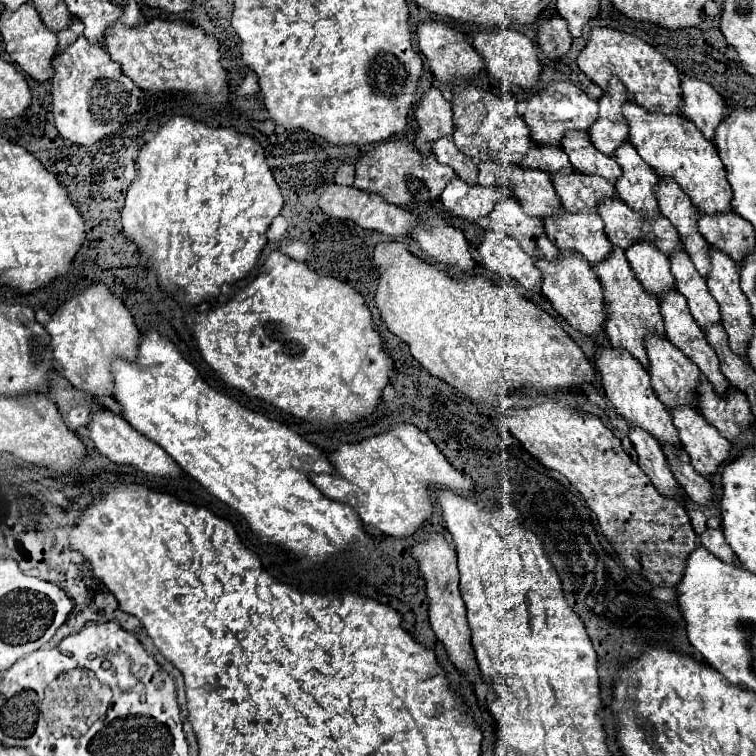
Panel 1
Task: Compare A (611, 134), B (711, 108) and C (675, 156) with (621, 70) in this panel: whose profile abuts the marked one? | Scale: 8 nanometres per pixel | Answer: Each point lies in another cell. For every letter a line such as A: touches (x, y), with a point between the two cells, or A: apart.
A: touches (620, 82)
B: touches (681, 94)
C: touches (652, 112)

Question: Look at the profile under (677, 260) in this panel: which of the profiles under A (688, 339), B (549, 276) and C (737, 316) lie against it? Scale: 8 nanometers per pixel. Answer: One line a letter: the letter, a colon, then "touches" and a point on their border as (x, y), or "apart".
A: touches (689, 310)
B: apart
C: touches (714, 300)

